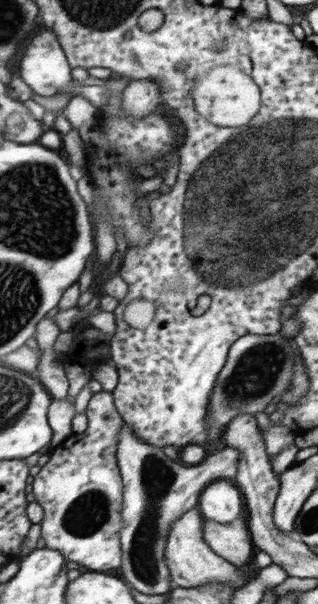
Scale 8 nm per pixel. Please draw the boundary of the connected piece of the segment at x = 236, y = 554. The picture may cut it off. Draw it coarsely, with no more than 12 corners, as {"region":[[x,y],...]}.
{"region":[[245,506],[233,524],[204,517],[204,540],[237,567],[256,553]]}

